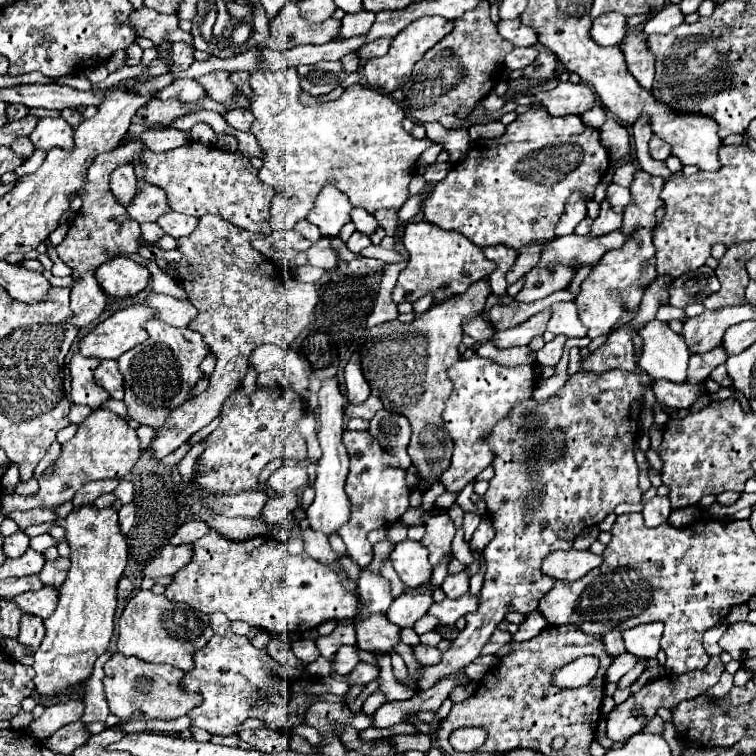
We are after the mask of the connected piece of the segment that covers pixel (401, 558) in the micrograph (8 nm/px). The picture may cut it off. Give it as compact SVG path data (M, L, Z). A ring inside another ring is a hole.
M402 541L390 553L392 565L402 579L402 583L410 589L422 585L432 575L432 565L428 561L428 549L420 545L420 541Z

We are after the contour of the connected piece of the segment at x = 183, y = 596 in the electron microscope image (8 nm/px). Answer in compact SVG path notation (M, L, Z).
M216 531L194 543L192 561L174 575L166 599L186 603L202 613L224 613L230 621L244 621L270 633L306 633L324 621L352 619L358 601L346 593L336 573L308 555L290 555L274 537L230 541Z

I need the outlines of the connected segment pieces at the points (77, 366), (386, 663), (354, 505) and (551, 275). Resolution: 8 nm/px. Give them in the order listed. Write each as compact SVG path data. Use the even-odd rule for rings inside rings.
M74 353L70 359L70 375L72 375L72 391L70 399L76 405L88 405L92 409L100 409L104 401L110 399L104 389L100 389L94 383L94 369L100 361L80 357L80 353Z
M374 651L374 657L380 665L380 679L382 679L382 685L380 685L380 691L386 695L387 701L412 699L416 695L414 689L402 685L396 681L394 673L392 673L392 665L390 665L390 653L378 653Z
M344 431L342 433L344 447L350 457L350 473L346 479L346 495L350 499L350 519L344 527L340 527L338 535L346 545L346 557L352 559L358 567L368 567L374 553L372 543L366 535L372 529L388 527L408 511L410 507L410 485L406 481L406 471L398 465L396 457L384 451L370 433L366 431Z
M554 263L548 267L536 267L524 275L524 287L518 291L514 301L518 303L532 303L538 299L548 297L554 291L566 289L566 285L572 281L574 271L566 265Z

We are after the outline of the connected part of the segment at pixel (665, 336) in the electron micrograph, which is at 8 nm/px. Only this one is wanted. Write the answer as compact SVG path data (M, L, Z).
M658 319L648 321L638 331L638 335L644 339L638 367L646 371L652 379L684 383L690 357L684 337L674 333L668 323L662 323Z

